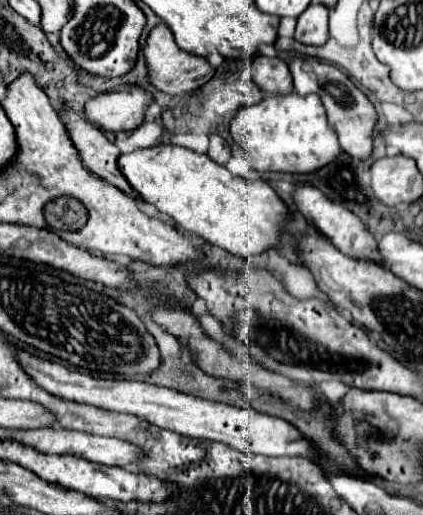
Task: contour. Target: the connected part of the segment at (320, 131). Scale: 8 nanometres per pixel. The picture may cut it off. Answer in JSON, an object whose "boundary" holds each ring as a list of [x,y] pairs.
{"boundary":[[[297,92],[277,94],[277,96],[263,98],[259,104],[245,106],[231,120],[230,134],[232,139],[247,152],[253,168],[259,172],[273,170],[273,172],[289,172],[289,174],[307,174],[327,164],[327,160],[333,160],[341,150],[335,132],[329,128],[325,120],[325,108],[317,94],[307,94],[307,96],[301,96]]]}

